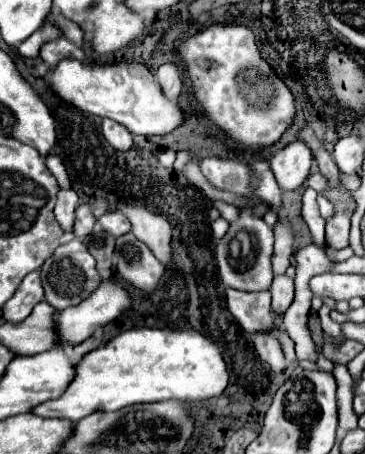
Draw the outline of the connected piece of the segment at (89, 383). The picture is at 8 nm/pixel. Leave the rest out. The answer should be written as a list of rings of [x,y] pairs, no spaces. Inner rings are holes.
[[[140,327],[122,331],[106,345],[84,355],[76,367],[76,379],[62,397],[32,409],[40,417],[80,421],[94,411],[118,411],[134,403],[166,399],[204,401],[224,393],[230,375],[220,347],[194,329]]]

